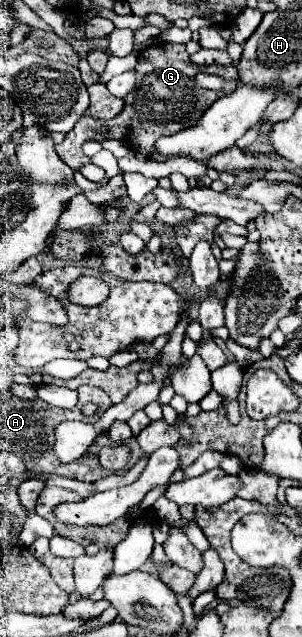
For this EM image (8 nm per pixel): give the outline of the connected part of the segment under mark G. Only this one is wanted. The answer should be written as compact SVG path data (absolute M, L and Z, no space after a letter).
M154 44L150 48L144 48L138 54L138 66L136 66L136 88L124 98L126 106L124 110L108 120L108 122L100 122L94 120L92 116L82 116L76 126L66 134L62 144L56 144L56 154L60 156L62 162L66 162L72 170L80 170L80 166L88 164L90 158L84 156L82 152L82 144L86 140L96 140L102 142L106 138L116 138L116 140L124 140L128 142L128 146L136 152L144 152L146 158L150 158L152 154L156 154L154 144L160 136L170 136L176 134L180 130L184 130L190 122L190 126L194 126L200 116L222 96L230 94L236 86L238 86L238 78L234 74L234 78L226 78L226 84L222 90L206 90L200 88L194 82L194 76L198 72L236 72L236 66L208 66L208 70L196 66L190 62L190 56L186 52L184 44Z

